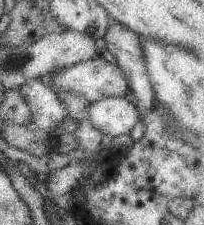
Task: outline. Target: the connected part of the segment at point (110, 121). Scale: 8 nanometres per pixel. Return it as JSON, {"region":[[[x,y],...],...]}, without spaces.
{"region":[[[106,97],[90,102],[86,113],[92,127],[96,127],[104,135],[108,133],[110,137],[128,135],[132,126],[140,119],[136,105],[124,97]]]}

